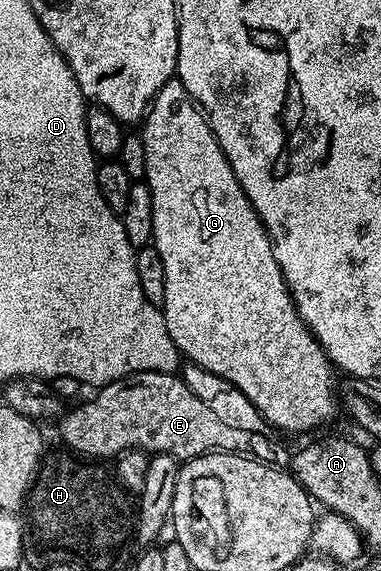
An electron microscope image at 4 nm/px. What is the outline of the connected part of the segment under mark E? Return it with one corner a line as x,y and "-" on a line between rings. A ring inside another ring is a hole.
156,370
131,374
128,378
119,378
106,386
96,389
88,402
80,401
66,411
58,419
59,434
63,437
62,445
76,454
85,454
92,460
114,459
127,450
146,450
148,455
172,454
177,460
200,458
203,454
241,454
244,458
256,458
258,462
266,462
276,468
288,465
289,451
279,442
274,442
267,434
244,432
241,428
233,428
213,408
209,408
202,400
197,400
193,392
183,383
182,377
175,374
162,374

